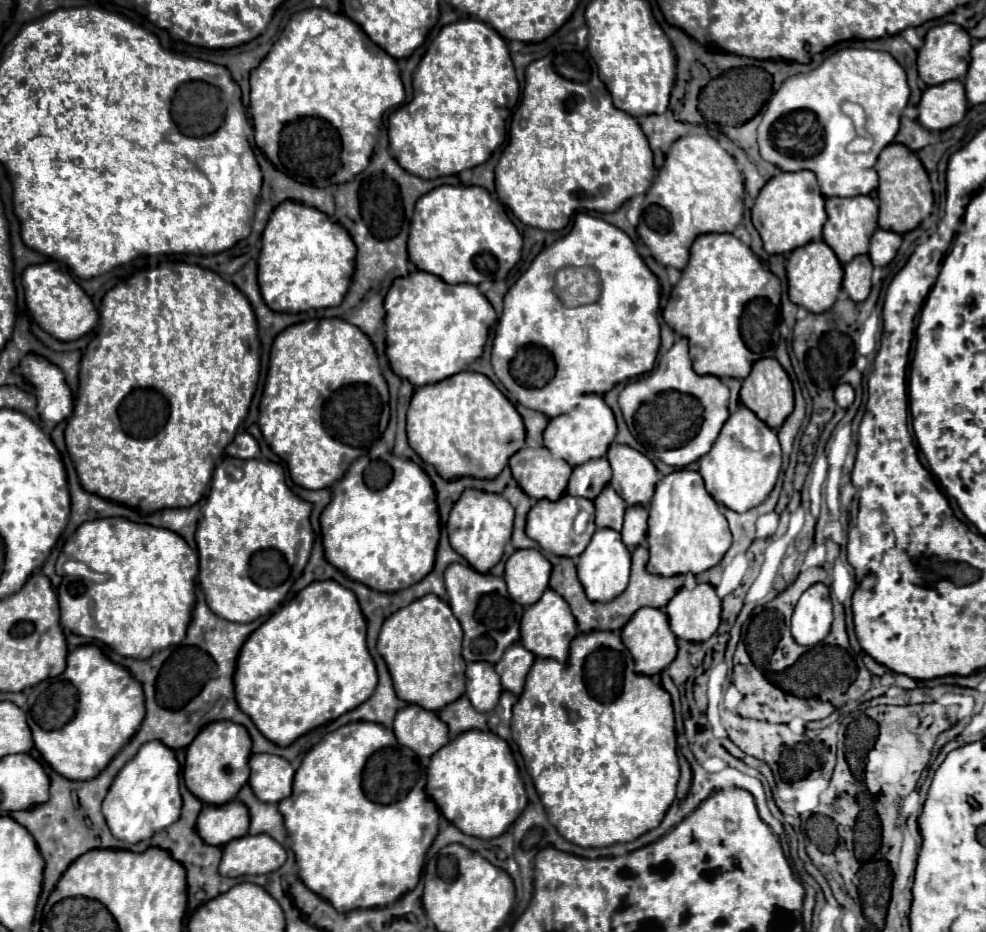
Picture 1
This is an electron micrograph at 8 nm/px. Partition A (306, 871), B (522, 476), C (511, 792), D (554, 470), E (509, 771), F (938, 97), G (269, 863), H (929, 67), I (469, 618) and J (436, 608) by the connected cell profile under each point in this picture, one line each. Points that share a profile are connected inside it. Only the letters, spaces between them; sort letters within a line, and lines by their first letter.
A
B D
C E
F
G
H
I
J

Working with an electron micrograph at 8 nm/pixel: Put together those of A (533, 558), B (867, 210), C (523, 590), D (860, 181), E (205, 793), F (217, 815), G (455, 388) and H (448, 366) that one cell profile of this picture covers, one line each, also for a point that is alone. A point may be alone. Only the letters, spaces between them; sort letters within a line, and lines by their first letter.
A C
B
D
E
F
G
H

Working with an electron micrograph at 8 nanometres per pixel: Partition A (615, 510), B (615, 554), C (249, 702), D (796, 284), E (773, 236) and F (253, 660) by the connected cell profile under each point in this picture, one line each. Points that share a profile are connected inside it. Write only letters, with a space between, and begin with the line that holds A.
A
B
C F
D
E

